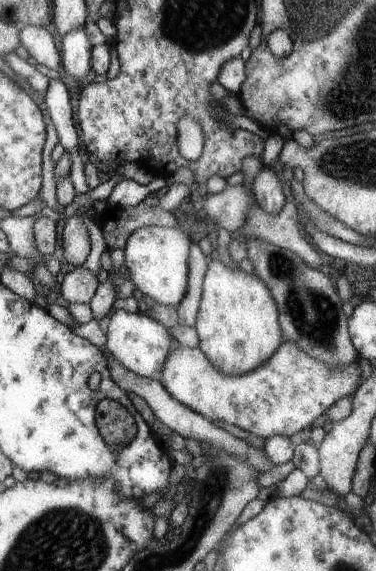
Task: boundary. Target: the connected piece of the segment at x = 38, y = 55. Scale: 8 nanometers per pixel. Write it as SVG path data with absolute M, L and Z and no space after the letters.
M24 26L18 32L18 41L30 56L30 61L48 69L58 68L60 56L52 34L45 27Z

